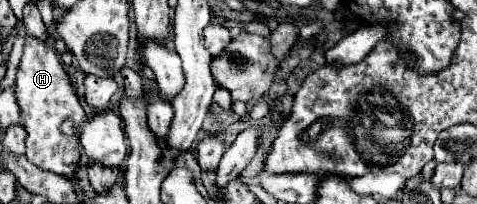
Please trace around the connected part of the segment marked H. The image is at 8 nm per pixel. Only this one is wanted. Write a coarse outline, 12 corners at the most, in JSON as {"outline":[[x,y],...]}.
{"outline":[[26,42],[16,100],[26,158],[72,178],[88,116],[60,58]]}

